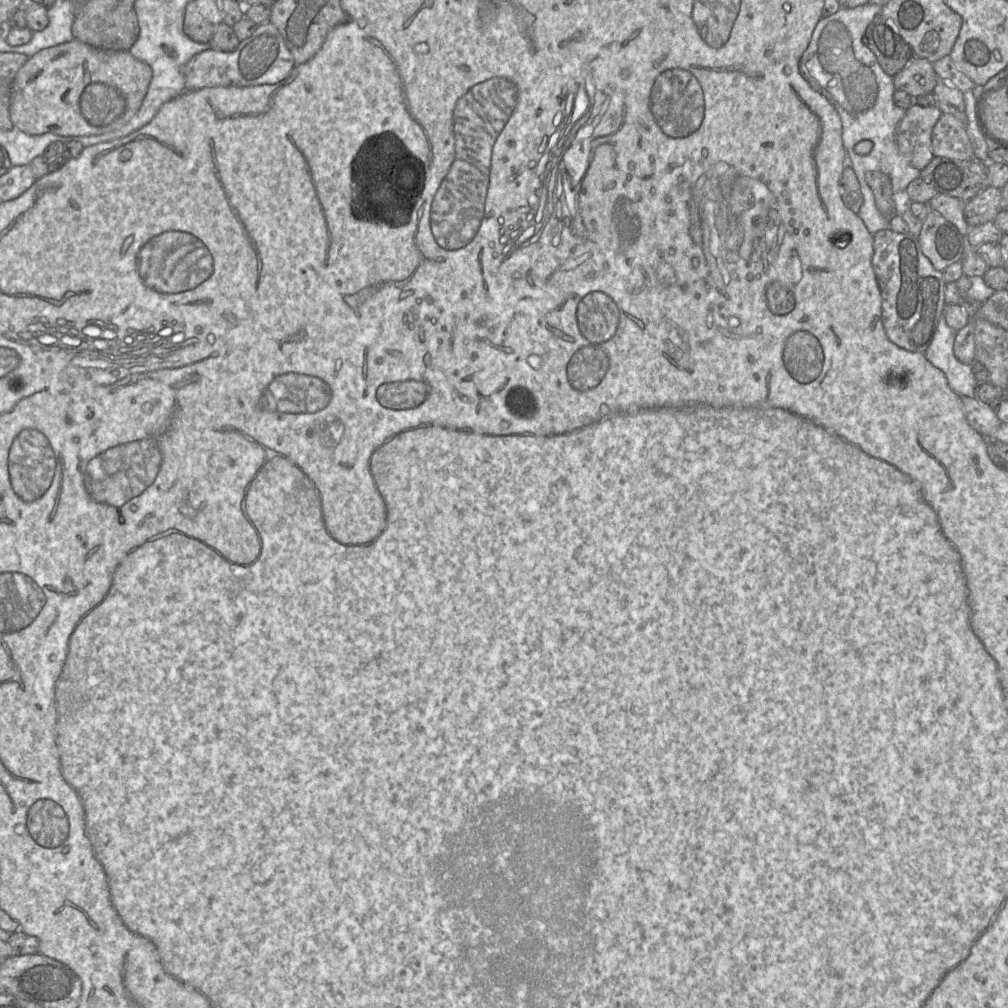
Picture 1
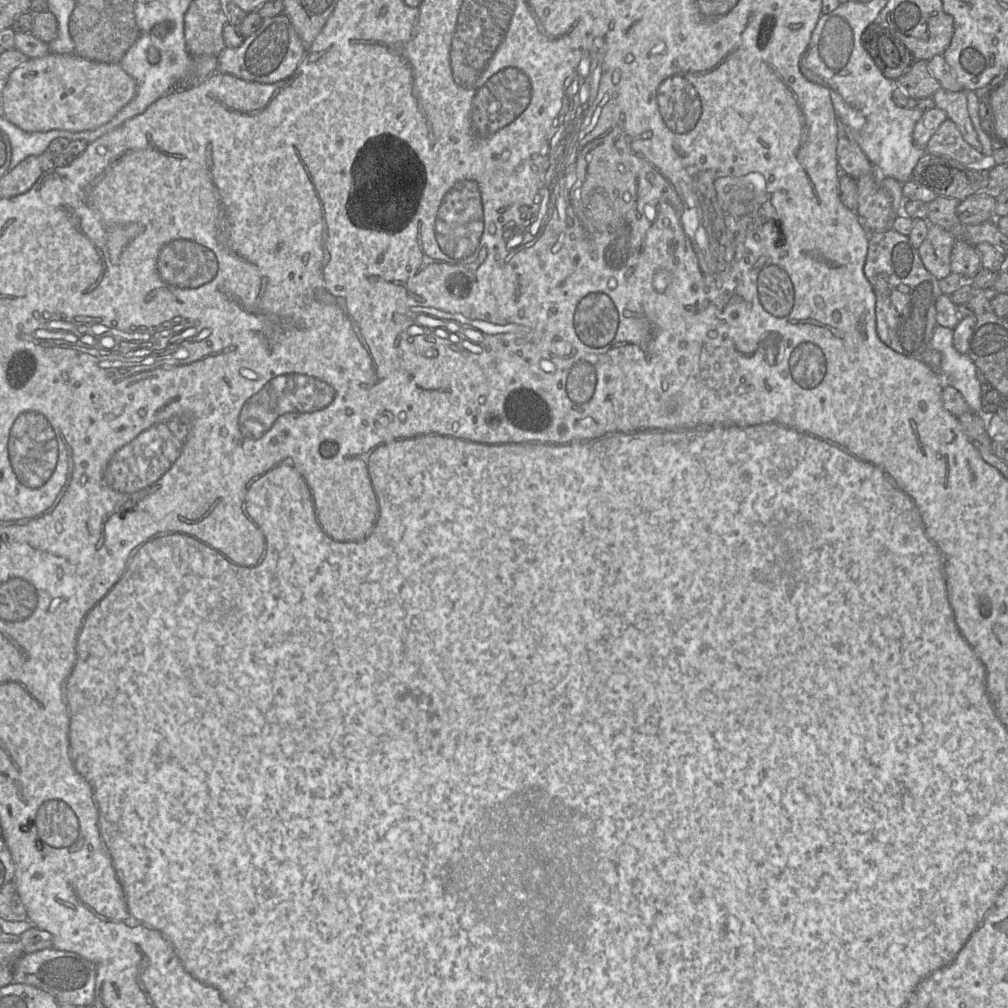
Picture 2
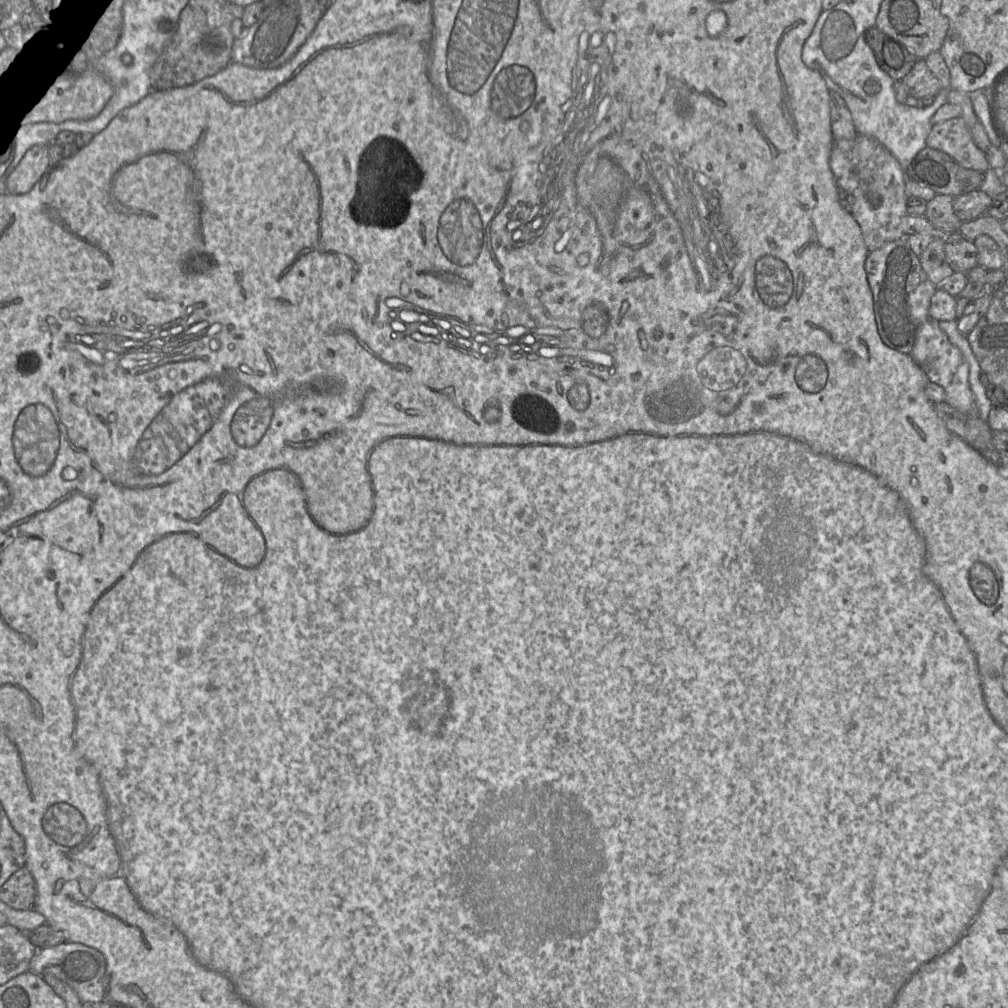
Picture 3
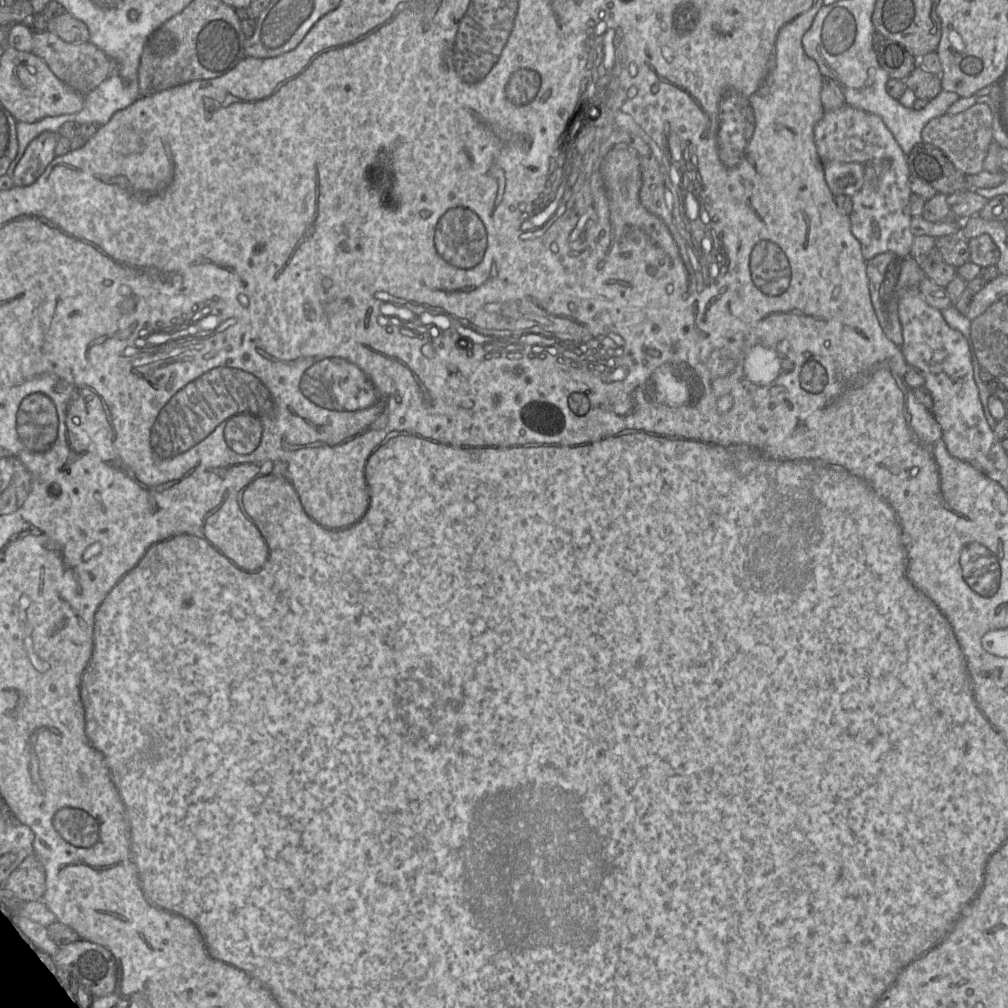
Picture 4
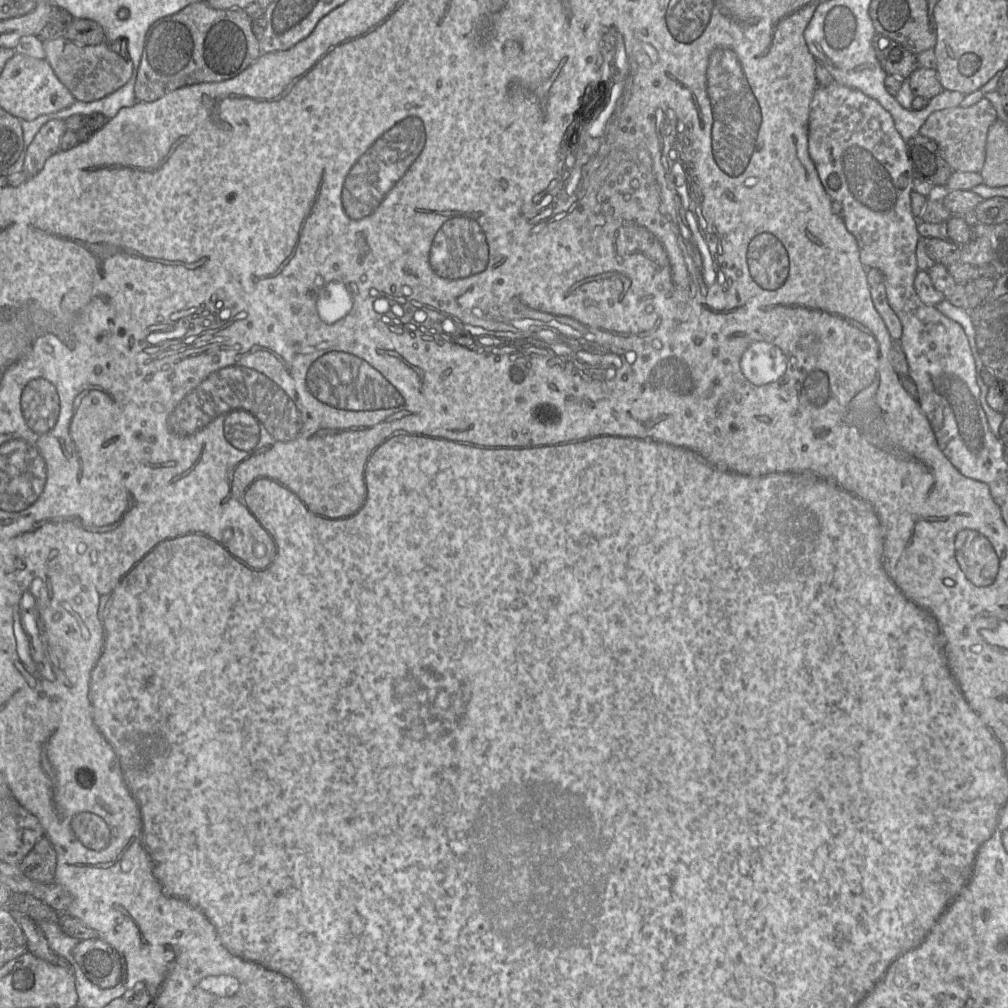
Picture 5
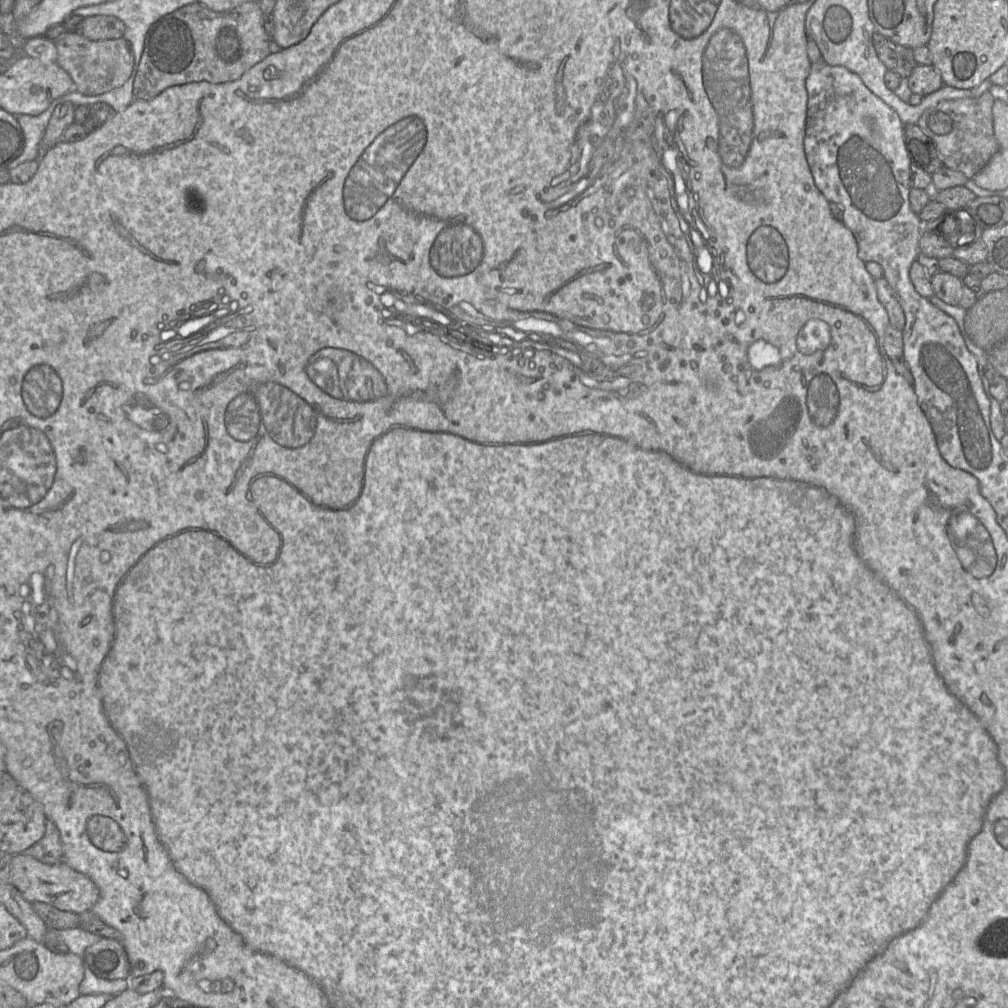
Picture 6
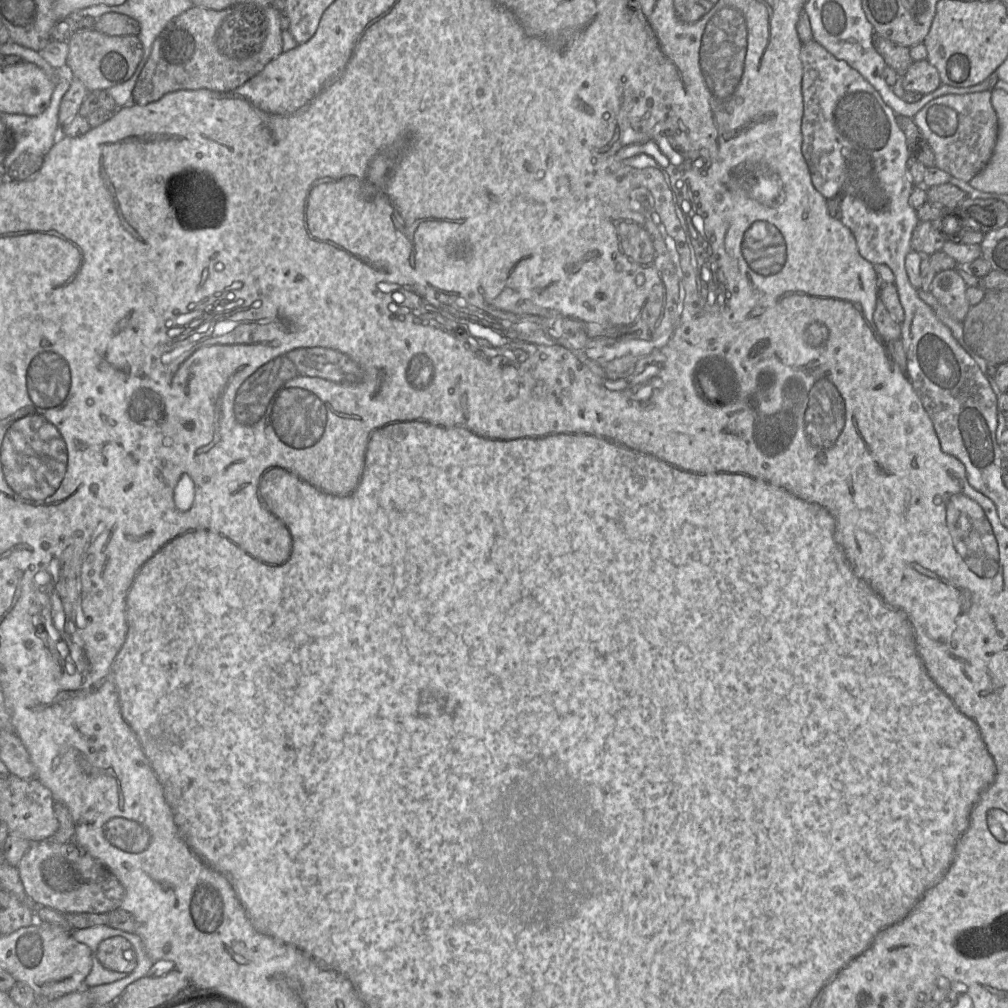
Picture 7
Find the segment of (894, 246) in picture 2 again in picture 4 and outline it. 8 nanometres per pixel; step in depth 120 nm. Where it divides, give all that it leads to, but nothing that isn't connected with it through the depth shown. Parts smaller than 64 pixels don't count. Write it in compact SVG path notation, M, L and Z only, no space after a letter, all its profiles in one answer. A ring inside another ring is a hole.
M884 252L868 260L866 265L871 301L879 324L887 338L901 348L903 333L898 315L899 300L908 289L918 288L926 275L910 254L901 256L893 252Z

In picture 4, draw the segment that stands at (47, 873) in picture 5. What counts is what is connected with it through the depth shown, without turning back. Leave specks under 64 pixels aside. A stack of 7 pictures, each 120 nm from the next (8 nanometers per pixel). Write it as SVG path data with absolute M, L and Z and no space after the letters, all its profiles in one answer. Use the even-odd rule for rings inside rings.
M34 854L27 856L7 880L11 891L23 901L42 900L46 875L42 862Z

